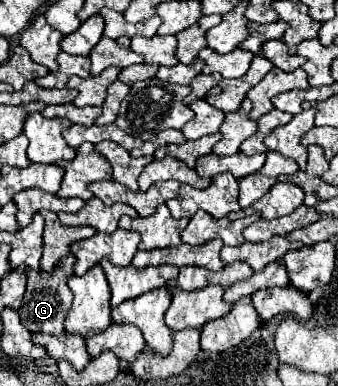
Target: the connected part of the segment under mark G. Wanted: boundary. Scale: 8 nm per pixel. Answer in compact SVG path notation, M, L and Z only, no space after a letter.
M69 254L51 272L27 270L27 290L23 296L23 304L19 308L19 316L31 334L37 332L45 332L51 336L65 334L65 314L71 310L71 302L73 302L73 292L69 290L67 280L73 276L73 266L75 266L75 258L73 254Z

